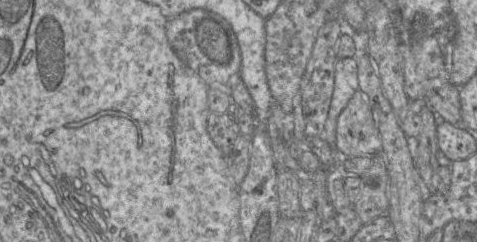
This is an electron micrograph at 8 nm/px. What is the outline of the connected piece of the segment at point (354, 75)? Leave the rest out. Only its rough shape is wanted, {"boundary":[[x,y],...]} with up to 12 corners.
{"boundary":[[338,59],[328,117],[321,138],[336,164],[337,119],[357,90],[356,59]]}

